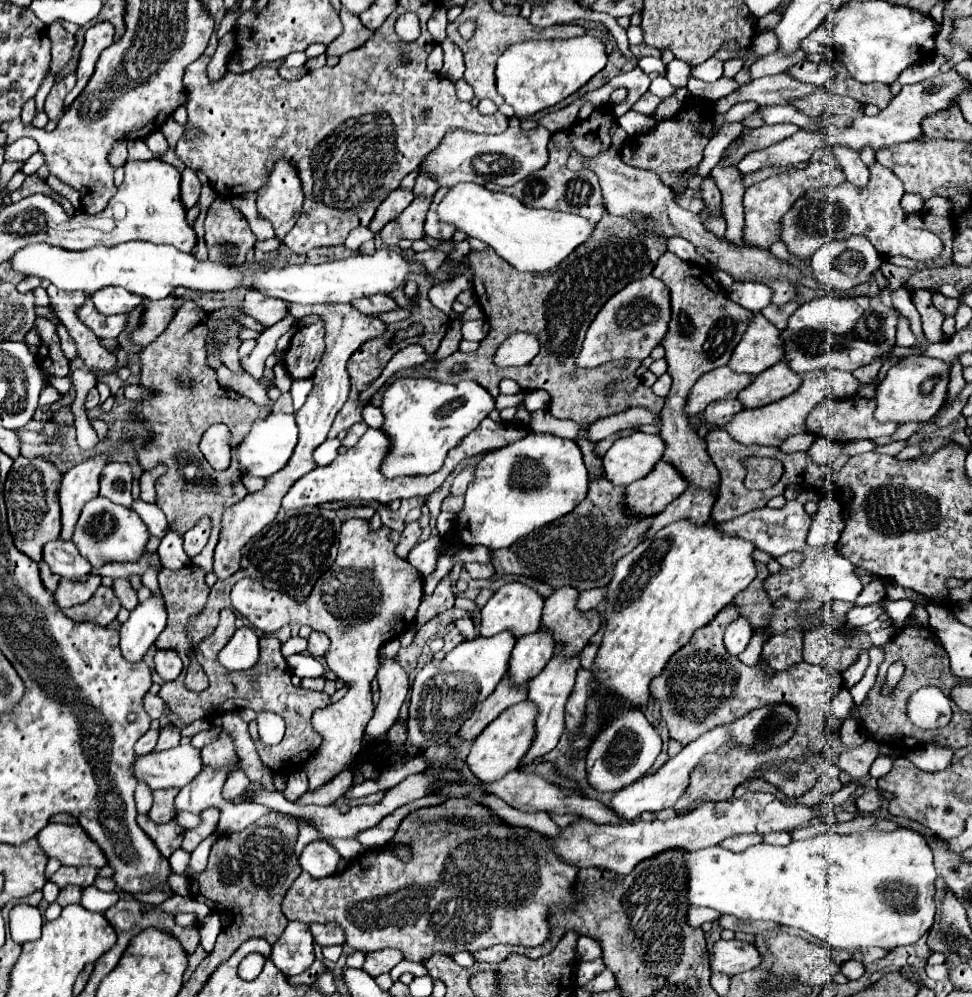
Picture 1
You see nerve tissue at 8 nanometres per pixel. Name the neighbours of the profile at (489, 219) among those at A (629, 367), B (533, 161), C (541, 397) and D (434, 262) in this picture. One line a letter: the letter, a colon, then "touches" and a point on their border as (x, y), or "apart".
A: touches (557, 264)
B: touches (467, 181)
C: apart
D: apart

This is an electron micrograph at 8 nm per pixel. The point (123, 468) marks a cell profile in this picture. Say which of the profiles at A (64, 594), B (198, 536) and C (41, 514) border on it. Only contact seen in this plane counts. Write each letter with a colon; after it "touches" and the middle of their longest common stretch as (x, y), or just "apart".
A: apart
B: apart
C: apart

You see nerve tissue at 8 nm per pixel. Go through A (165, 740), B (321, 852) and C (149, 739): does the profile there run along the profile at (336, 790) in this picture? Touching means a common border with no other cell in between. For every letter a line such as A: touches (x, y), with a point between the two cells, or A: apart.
A: apart
B: apart
C: apart

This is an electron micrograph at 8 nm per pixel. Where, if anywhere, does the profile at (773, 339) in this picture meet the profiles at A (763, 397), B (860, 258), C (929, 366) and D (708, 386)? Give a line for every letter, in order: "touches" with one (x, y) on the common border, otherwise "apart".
A: touches (769, 367)
B: apart
C: apart
D: touches (739, 373)

